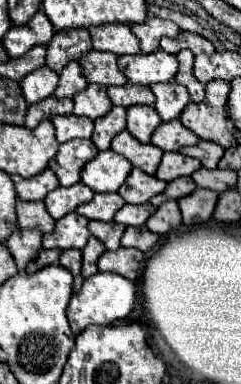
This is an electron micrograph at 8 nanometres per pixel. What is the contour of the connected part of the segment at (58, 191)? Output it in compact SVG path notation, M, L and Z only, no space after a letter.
M77 182L77 184L69 186L69 188L63 188L63 186L55 188L53 192L49 192L49 194L45 196L43 202L45 202L47 212L49 212L55 220L59 220L59 218L63 218L67 212L73 212L77 206L89 202L91 198L93 198L91 188L85 186L83 182Z

